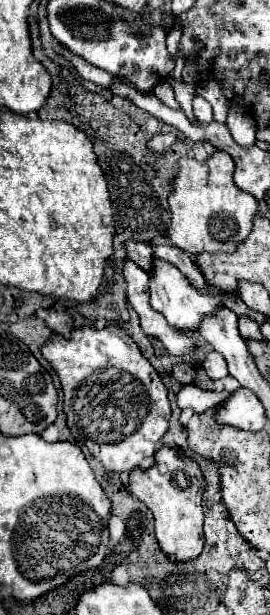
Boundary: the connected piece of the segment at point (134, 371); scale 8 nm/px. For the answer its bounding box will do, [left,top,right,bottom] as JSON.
[40,324,170,470]

